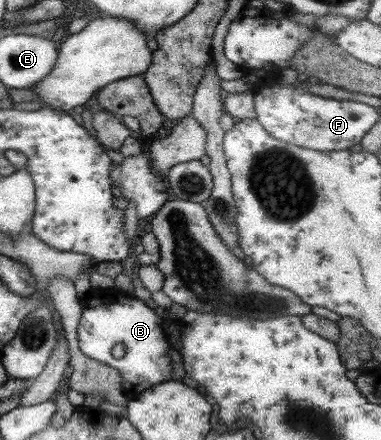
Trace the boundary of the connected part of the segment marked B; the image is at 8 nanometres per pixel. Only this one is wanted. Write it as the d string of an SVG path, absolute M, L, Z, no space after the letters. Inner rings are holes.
M114 287L91 289L80 303L82 313L76 327L79 351L93 361L113 367L119 373L123 392L137 391L140 394L169 379L169 341L163 330L160 311L149 309L145 302ZM115 343L123 345L124 356L121 358L116 359L111 355Z

